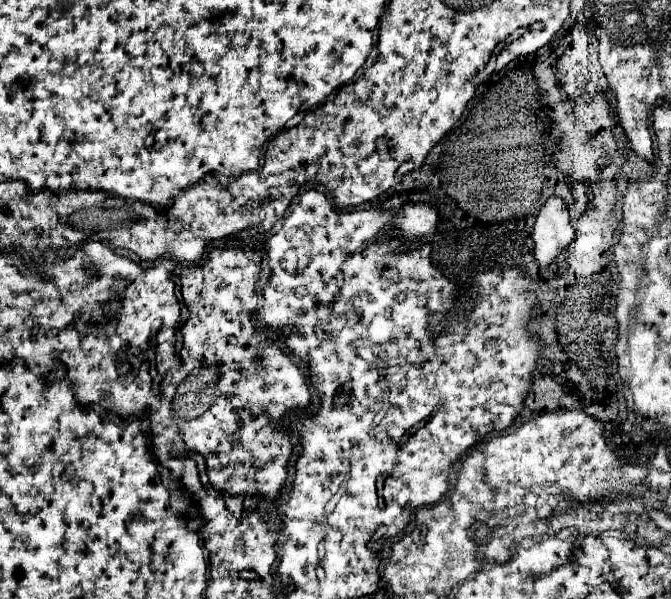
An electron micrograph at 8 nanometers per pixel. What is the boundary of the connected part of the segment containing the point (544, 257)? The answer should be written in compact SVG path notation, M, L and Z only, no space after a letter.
M550 196L540 208L534 224L534 258L538 266L548 266L574 240L568 208L562 198Z

